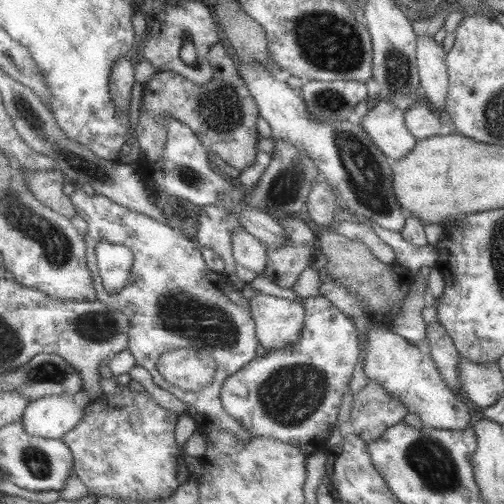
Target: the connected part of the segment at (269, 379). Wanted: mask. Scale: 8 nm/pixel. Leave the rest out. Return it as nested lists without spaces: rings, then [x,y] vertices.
[[[311,296],[303,299],[303,304],[306,309],[306,325],[301,340],[281,350],[266,349],[264,355],[226,381],[222,401],[226,411],[241,421],[253,436],[273,437],[299,447],[306,456],[313,456],[329,449],[327,436],[335,427],[343,397],[347,394],[351,376],[359,362],[359,336],[355,322],[329,298]]]

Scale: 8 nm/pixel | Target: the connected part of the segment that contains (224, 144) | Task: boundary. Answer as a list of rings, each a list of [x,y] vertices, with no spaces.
[[[226,41],[215,44],[208,58],[215,70],[215,79],[207,84],[199,85],[171,69],[159,69],[151,81],[144,83],[141,122],[136,126],[141,158],[149,158],[153,162],[163,158],[163,150],[167,146],[166,120],[171,117],[190,125],[208,152],[217,152],[231,166],[244,171],[255,164],[260,139],[257,116],[262,116],[258,101],[251,94],[239,71],[238,58]]]

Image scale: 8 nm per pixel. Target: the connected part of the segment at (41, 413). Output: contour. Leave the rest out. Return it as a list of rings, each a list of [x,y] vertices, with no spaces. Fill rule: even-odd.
[[[88,392],[63,393],[29,402],[21,420],[28,433],[45,438],[64,439],[75,428],[95,400]]]

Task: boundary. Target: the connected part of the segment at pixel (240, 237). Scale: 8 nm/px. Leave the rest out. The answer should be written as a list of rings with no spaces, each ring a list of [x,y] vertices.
[[[241,228],[241,230],[235,232],[234,234],[234,258],[241,267],[251,270],[253,273],[260,275],[263,273],[264,275],[268,275],[268,264],[270,262],[269,249],[267,245],[263,245],[262,241],[259,240],[259,237],[253,236],[251,232],[247,232],[245,228]]]

